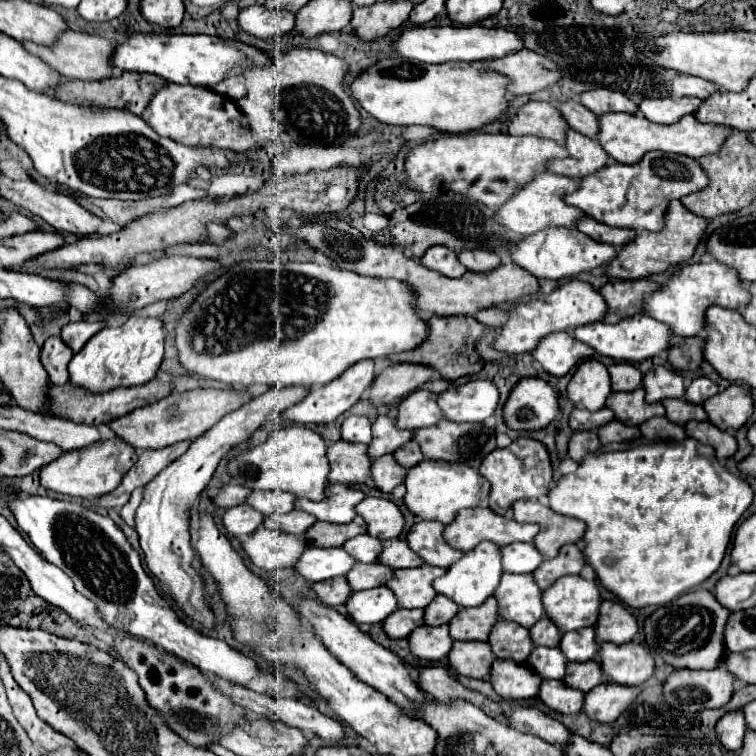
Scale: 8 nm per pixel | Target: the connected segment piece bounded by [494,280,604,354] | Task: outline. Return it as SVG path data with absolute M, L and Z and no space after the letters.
M570 280L556 288L550 296L542 296L530 302L520 302L512 308L512 318L502 326L500 336L496 338L494 346L498 350L510 352L510 354L520 354L520 352L530 352L538 346L538 340L552 334L552 332L562 332L562 330L574 330L582 324L590 324L604 318L604 298L600 298L600 292L590 286L588 282L580 280Z

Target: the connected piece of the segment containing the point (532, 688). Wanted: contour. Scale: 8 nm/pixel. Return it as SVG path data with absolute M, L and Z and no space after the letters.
M494 660L492 664L492 688L504 700L528 700L538 694L540 678L528 670L526 664L512 660Z

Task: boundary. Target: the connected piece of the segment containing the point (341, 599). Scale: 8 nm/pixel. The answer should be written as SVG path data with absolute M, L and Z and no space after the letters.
M330 578L328 582L314 582L312 590L316 592L318 600L326 606L338 606L348 600L352 594L348 582L344 578Z

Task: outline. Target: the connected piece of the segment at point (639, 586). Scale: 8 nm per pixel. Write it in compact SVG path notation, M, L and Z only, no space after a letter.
M686 438L682 442L646 442L626 450L592 452L584 458L584 462L578 464L578 470L574 474L562 476L556 482L556 486L550 488L548 498L550 498L550 508L554 512L560 512L564 516L572 516L572 518L578 518L578 520L586 522L586 532L584 532L584 538L582 538L584 544L586 544L584 546L584 558L586 558L586 564L590 564L594 568L596 578L600 580L600 584L606 590L610 590L614 596L618 596L626 606L644 608L644 606L664 606L664 604L672 602L674 598L678 598L680 594L692 590L694 586L704 582L712 572L718 570L718 566L720 566L720 562L726 554L734 524L740 520L740 516L746 512L746 508L752 502L752 488L742 478L736 478L734 474L730 474L716 460L712 446L696 442L694 438Z

